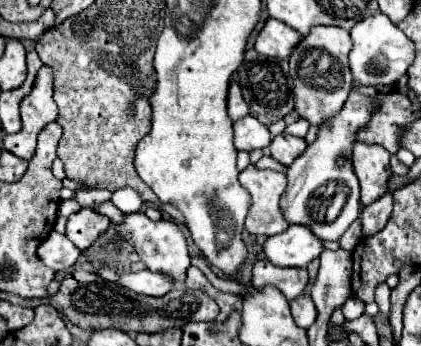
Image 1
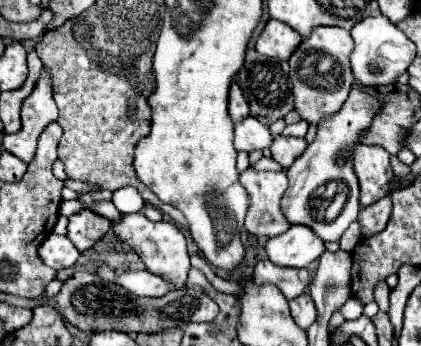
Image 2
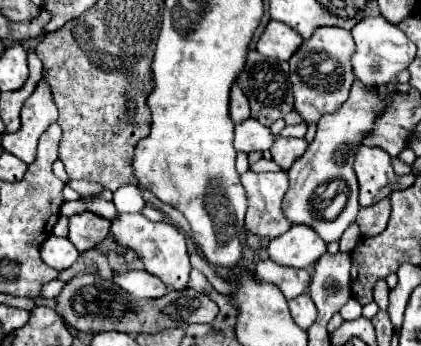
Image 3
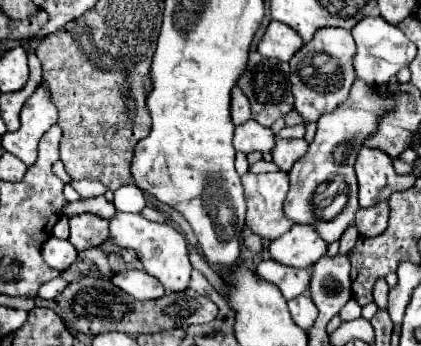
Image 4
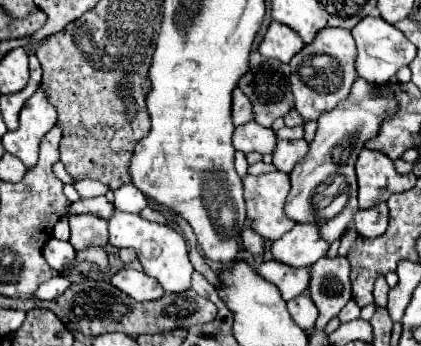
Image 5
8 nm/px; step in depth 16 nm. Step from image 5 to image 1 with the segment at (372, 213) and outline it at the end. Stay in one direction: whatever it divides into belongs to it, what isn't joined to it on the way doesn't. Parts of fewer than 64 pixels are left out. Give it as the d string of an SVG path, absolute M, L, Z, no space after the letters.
M390 194L382 196L374 204L362 208L362 212L358 216L360 224L362 224L362 234L372 236L372 234L380 232L386 226L388 218L390 218L390 212L392 212L392 196Z

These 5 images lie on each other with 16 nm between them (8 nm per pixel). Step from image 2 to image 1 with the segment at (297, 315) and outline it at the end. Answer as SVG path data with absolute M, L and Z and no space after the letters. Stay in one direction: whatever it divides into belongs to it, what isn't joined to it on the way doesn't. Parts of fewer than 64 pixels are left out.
M298 296L296 300L290 302L290 310L292 310L292 318L300 328L310 328L316 320L316 306L312 304L310 296Z

